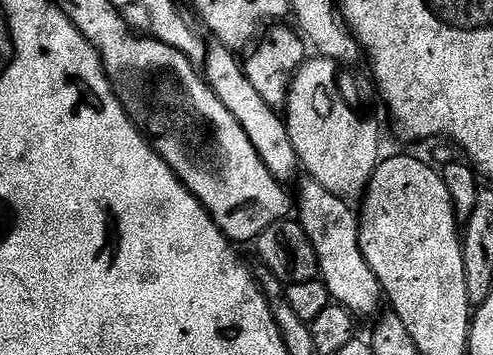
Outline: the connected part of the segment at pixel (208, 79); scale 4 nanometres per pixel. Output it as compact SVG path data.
M214 42L207 47L207 58L204 65L204 79L206 85L214 91L216 98L224 102L228 114L240 122L244 134L248 134L248 142L260 154L260 162L268 169L279 182L293 181L299 175L300 165L296 150L292 150L292 138L288 138L286 121L248 82L243 61L223 44Z

